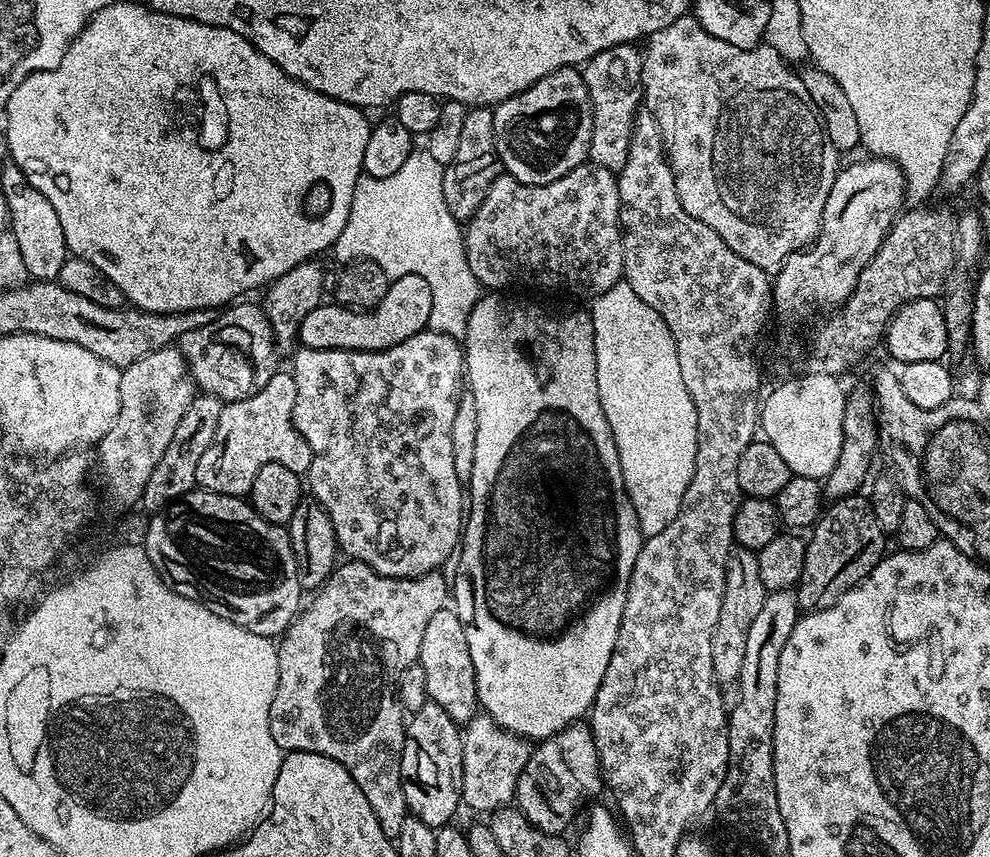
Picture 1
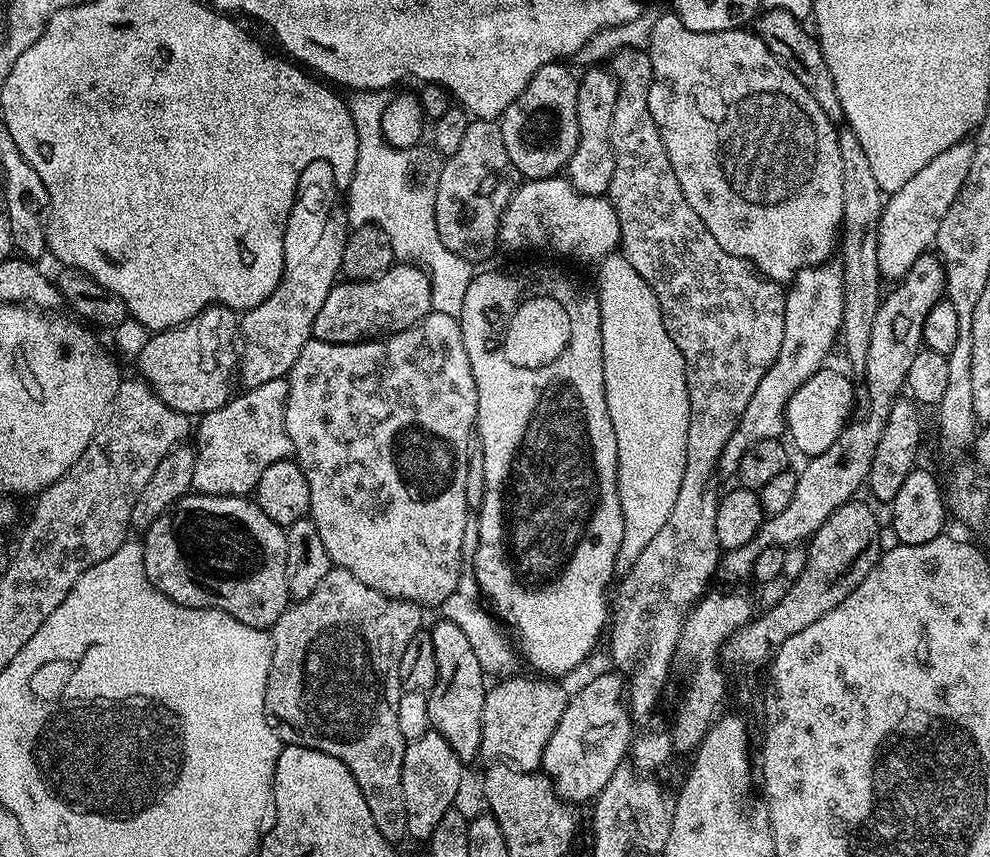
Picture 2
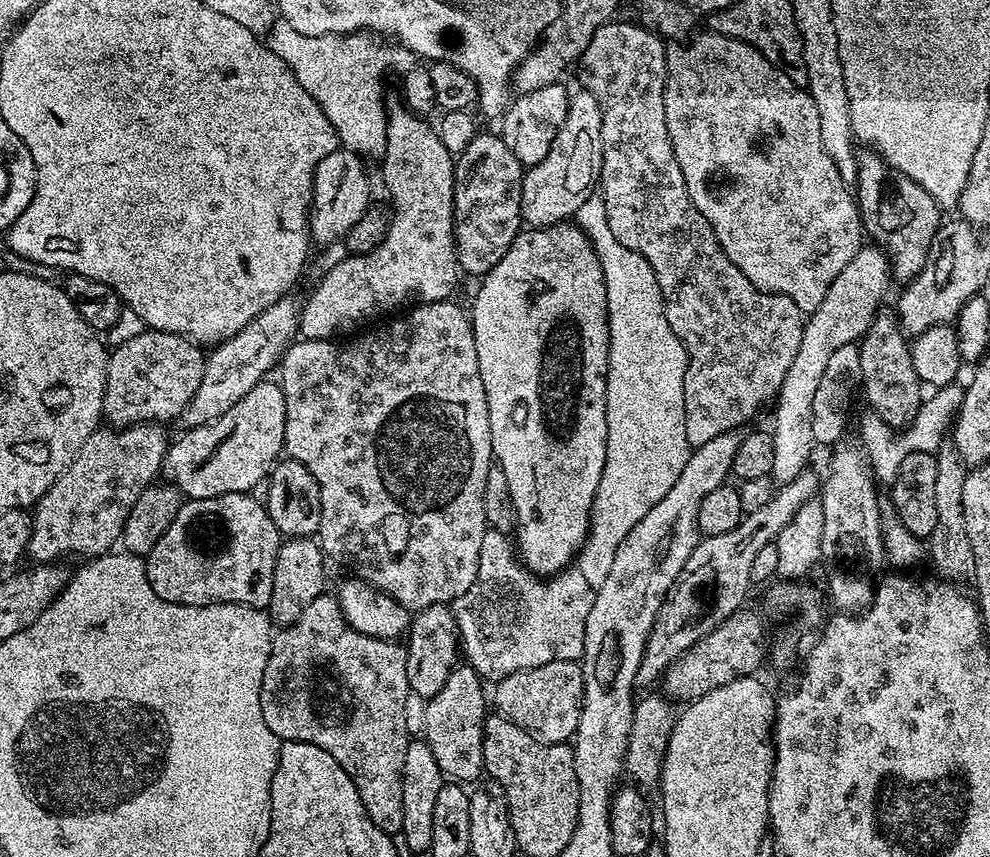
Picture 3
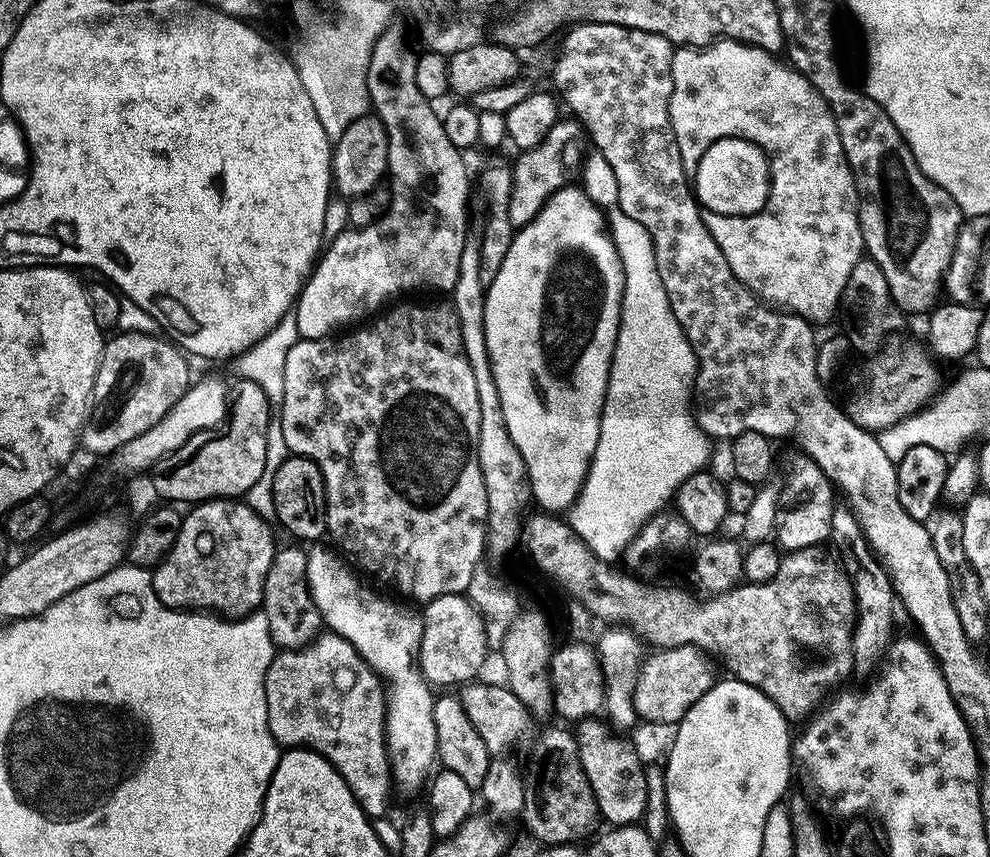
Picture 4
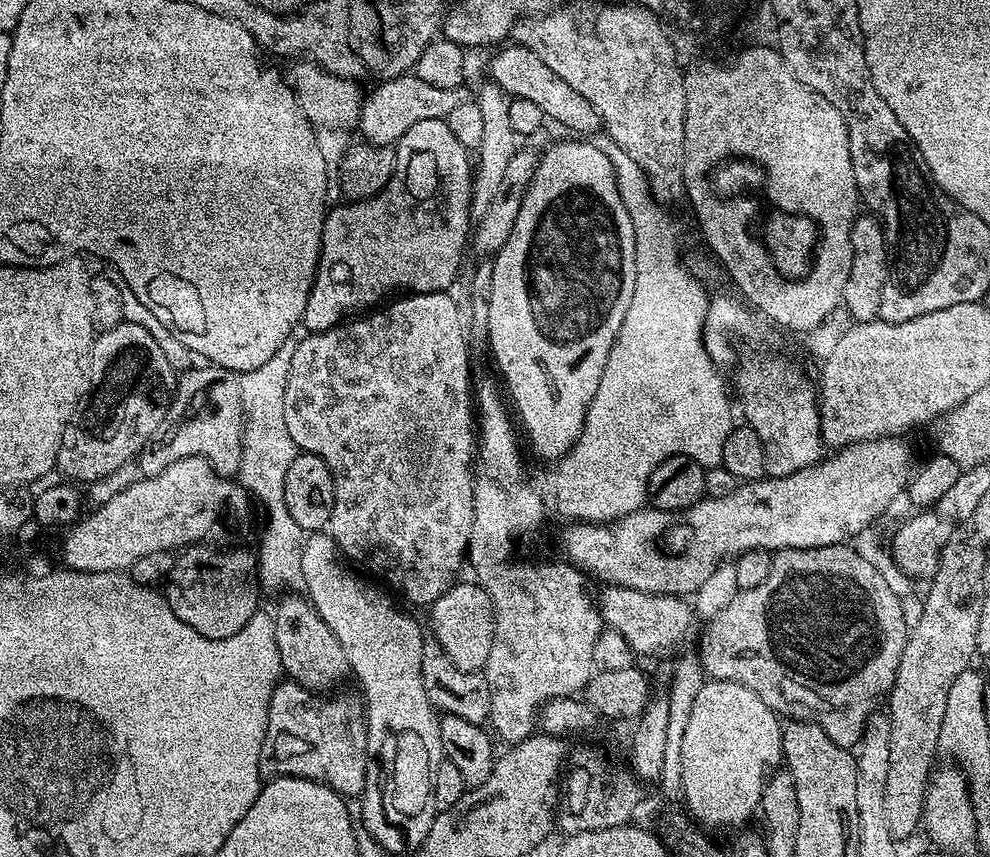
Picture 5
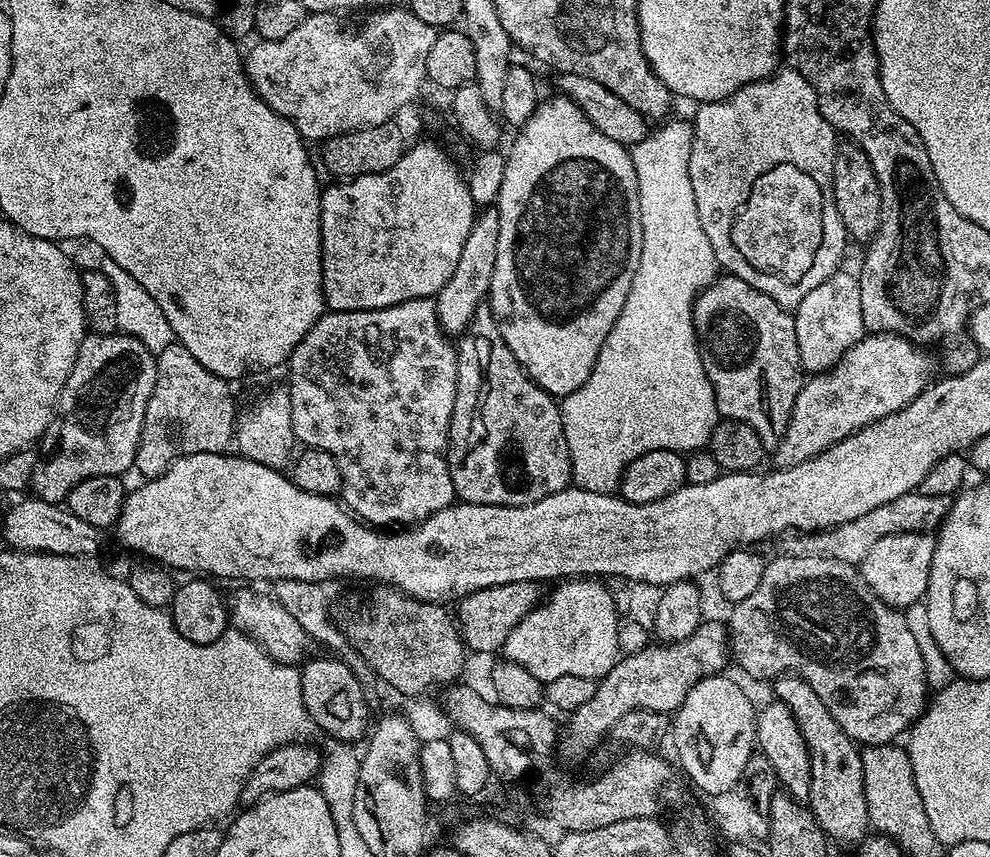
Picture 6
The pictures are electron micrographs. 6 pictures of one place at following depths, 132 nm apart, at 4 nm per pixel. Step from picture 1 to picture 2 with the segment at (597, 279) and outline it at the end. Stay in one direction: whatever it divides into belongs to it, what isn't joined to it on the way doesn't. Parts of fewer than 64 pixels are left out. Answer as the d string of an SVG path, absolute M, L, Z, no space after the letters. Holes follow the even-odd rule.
M563 175L524 180L502 214L498 240L512 252L553 252L595 265L619 249L618 214L607 195L582 194Z

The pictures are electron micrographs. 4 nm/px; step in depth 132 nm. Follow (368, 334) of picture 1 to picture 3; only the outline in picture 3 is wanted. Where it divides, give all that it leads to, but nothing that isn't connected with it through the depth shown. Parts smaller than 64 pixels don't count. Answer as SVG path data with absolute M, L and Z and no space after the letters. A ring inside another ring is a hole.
M389 99L386 104L388 109L388 121L386 122L386 150L382 157L382 163L384 163L384 184L388 187L389 194L392 195L392 204L390 203L390 215L392 218L390 230L386 234L386 238L373 250L373 252L345 255L345 260L338 261L337 264L317 282L316 289L309 294L308 301L303 301L300 309L300 327L298 332L303 339L330 340L337 334L348 334L353 330L359 329L361 327L359 324L362 323L363 320L373 319L372 321L375 321L377 318L387 317L389 314L395 313L397 310L403 309L413 302L433 304L439 300L449 299L449 297L453 295L451 292L456 288L456 276L459 277L461 271L460 263L456 260L456 243L454 242L454 234L452 233L454 230L454 174L456 173L454 154L450 150L446 150L446 146L442 146L442 138L438 138L435 127L433 127L431 123L428 125L429 121L425 119L425 117L417 116L411 108L405 106L399 99L396 100Z

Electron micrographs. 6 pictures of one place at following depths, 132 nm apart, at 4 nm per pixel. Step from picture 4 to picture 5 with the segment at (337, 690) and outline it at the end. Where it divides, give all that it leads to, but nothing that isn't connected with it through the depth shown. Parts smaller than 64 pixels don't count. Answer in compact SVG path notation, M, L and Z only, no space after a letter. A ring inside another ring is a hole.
M293 682L277 684L268 707L268 725L264 731L264 745L260 751L260 775L264 778L300 776L326 784L345 798L359 797L366 786L368 761L368 722L364 701L352 692L317 694Z

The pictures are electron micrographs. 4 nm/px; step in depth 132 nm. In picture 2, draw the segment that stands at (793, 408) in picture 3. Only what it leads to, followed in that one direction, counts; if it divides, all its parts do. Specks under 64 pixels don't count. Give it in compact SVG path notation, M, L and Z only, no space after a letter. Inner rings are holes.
M960 141L931 159L905 186L887 197L877 238L879 272L883 279L891 282L903 279L917 258L933 247L942 218L950 210L970 172L972 158L973 143Z

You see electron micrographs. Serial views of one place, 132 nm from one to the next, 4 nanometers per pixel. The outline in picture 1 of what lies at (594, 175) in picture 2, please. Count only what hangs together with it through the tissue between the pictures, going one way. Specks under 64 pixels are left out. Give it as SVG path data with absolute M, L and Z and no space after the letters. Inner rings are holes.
M631 43L610 46L610 50L602 50L598 54L594 54L594 58L590 58L582 66L586 90L592 103L592 137L588 147L588 160L617 174L622 170L622 166L626 166L626 154L630 146L632 130L636 126L636 114L642 104L644 87L640 75L643 65L644 57L641 49L635 43Z

